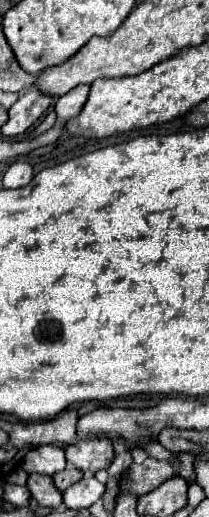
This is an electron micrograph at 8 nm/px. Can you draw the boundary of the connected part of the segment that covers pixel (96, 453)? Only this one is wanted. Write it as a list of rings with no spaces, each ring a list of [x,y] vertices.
[[[77,440],[65,450],[65,456],[69,466],[93,476],[113,462],[113,444],[109,440]]]

